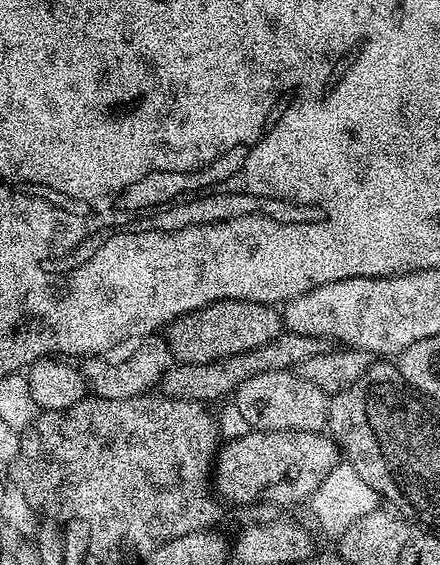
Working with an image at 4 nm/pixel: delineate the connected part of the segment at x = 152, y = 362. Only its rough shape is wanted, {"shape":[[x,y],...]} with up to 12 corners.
{"shape":[[161,334],[128,337],[81,360],[100,399],[149,392],[172,365]]}

